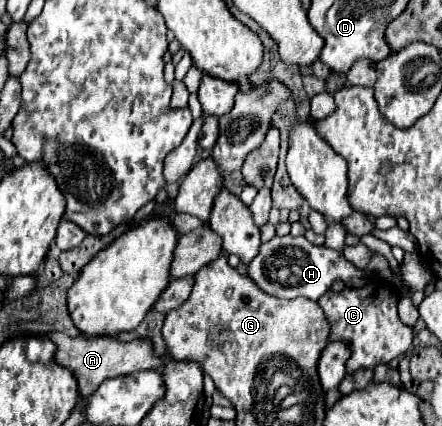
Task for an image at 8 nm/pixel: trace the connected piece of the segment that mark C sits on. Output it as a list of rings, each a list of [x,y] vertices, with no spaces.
[[[373,282],[369,288],[365,286],[359,290],[345,288],[341,294],[333,294],[329,290],[327,294],[323,294],[323,298],[319,298],[319,306],[323,308],[331,326],[329,340],[343,340],[351,348],[347,372],[355,372],[359,368],[373,370],[375,366],[389,364],[409,350],[413,328],[399,322],[397,302],[397,292],[389,290],[389,284],[385,282]]]

